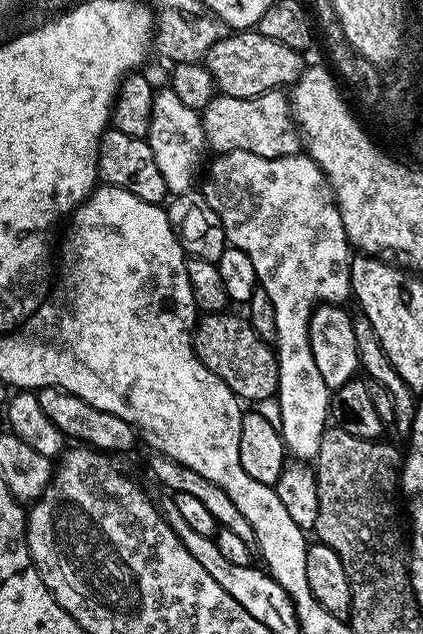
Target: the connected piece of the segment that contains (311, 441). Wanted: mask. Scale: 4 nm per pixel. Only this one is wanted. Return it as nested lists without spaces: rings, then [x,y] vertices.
[[[233,150],[227,154],[218,154],[215,162],[204,174],[206,187],[204,193],[208,204],[220,216],[224,224],[226,241],[240,248],[256,268],[260,289],[272,300],[272,312],[275,313],[275,334],[278,356],[278,393],[280,404],[280,429],[282,443],[287,451],[298,460],[314,460],[318,457],[320,440],[328,429],[330,418],[330,395],[324,376],[316,368],[310,347],[310,318],[314,309],[323,304],[342,304],[351,297],[350,263],[352,247],[346,239],[344,224],[340,220],[338,203],[328,189],[328,183],[322,169],[310,159],[309,154],[299,152],[283,158],[256,156],[252,152]]]

